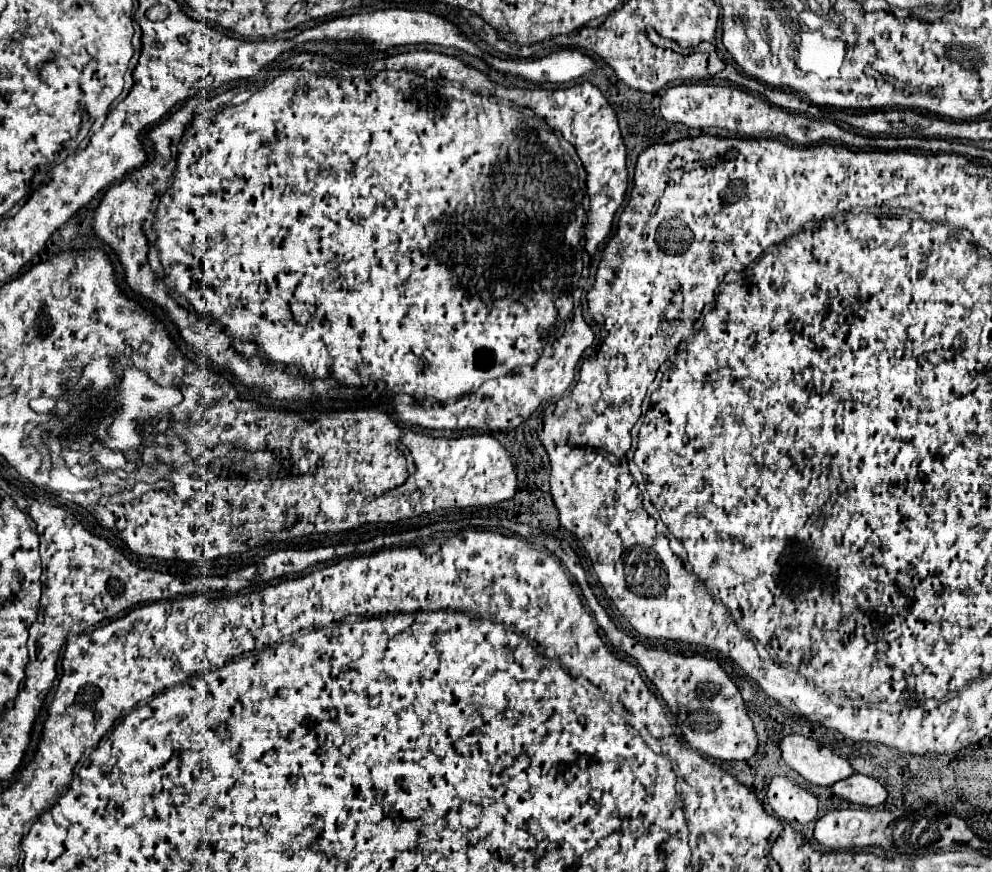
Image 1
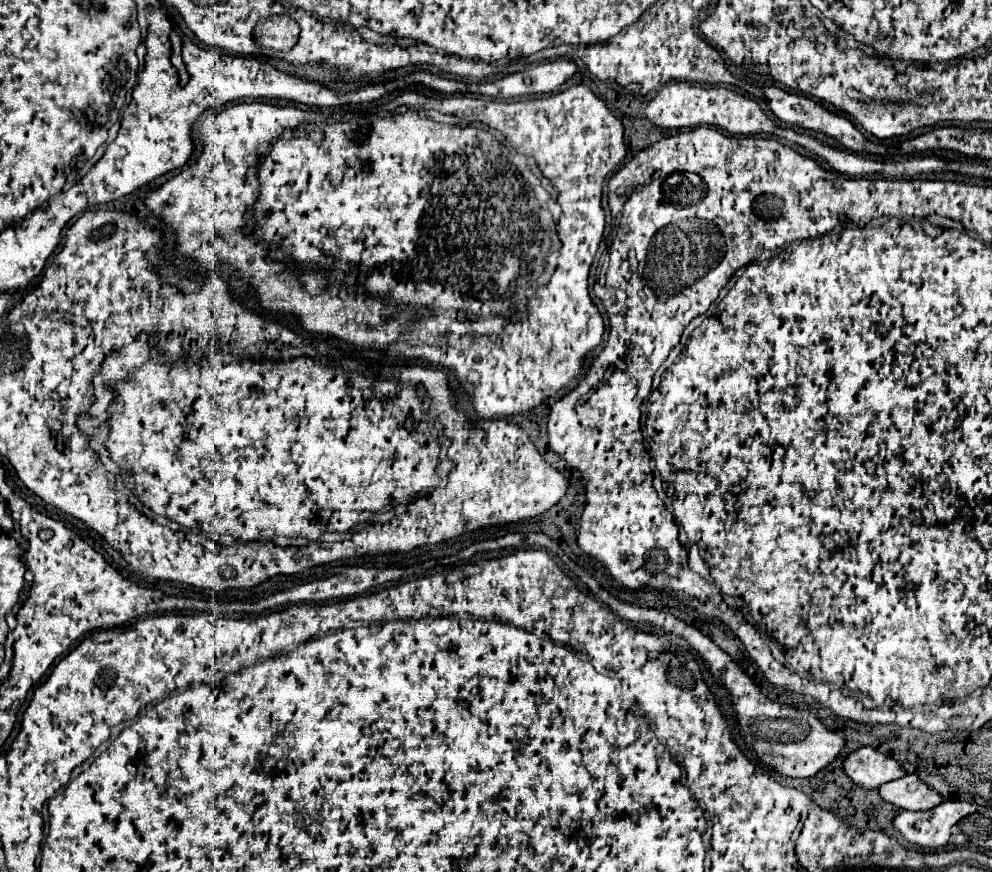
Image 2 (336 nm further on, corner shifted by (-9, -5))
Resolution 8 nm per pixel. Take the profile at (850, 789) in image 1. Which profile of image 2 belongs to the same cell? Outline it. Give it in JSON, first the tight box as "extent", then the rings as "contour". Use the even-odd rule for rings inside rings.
{"extent":[878,774,942,810],"contour":[[[914,774],[882,784],[878,790],[886,802],[904,810],[930,810],[942,802],[942,796]]]}

